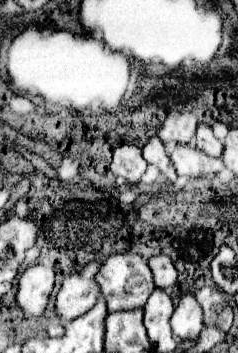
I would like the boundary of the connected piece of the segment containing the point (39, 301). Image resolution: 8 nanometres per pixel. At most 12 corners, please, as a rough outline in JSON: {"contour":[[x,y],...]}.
{"contour":[[34,264],[18,280],[16,300],[40,316],[54,288],[52,264]]}

